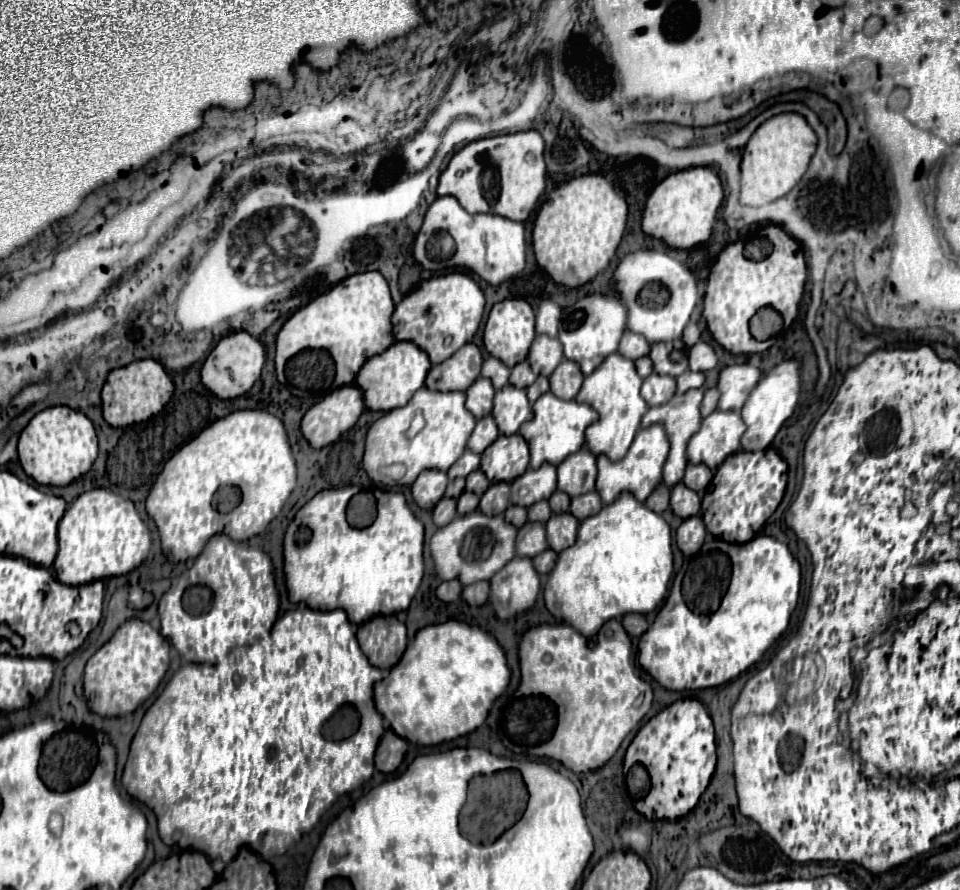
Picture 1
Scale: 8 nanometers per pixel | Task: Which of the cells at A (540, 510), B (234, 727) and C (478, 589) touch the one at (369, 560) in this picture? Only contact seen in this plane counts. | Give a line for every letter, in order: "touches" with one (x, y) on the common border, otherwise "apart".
A: apart
B: touches (330, 609)
C: apart

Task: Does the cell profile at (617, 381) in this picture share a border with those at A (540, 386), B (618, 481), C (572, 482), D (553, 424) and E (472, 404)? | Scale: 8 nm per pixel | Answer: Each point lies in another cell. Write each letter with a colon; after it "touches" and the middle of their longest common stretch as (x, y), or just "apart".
A: apart
B: touches (624, 455)
C: touches (591, 451)
D: touches (592, 421)
E: apart

